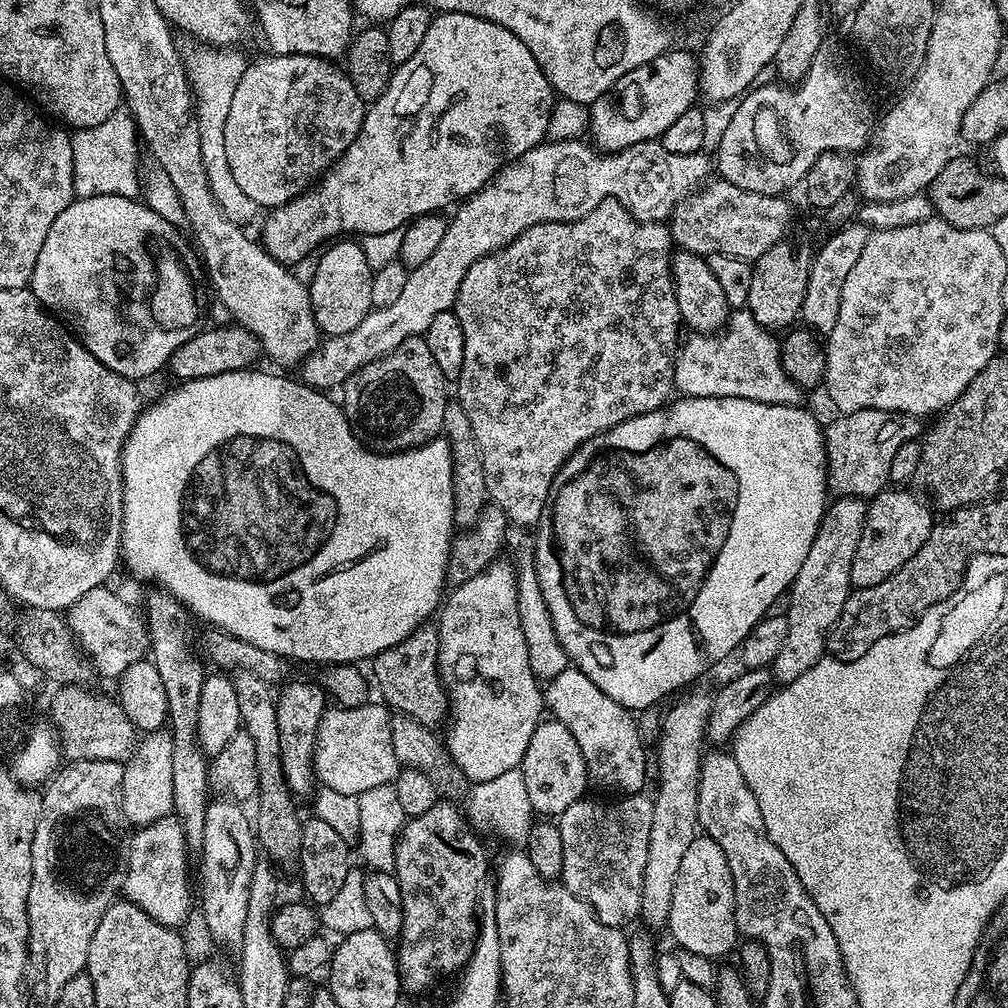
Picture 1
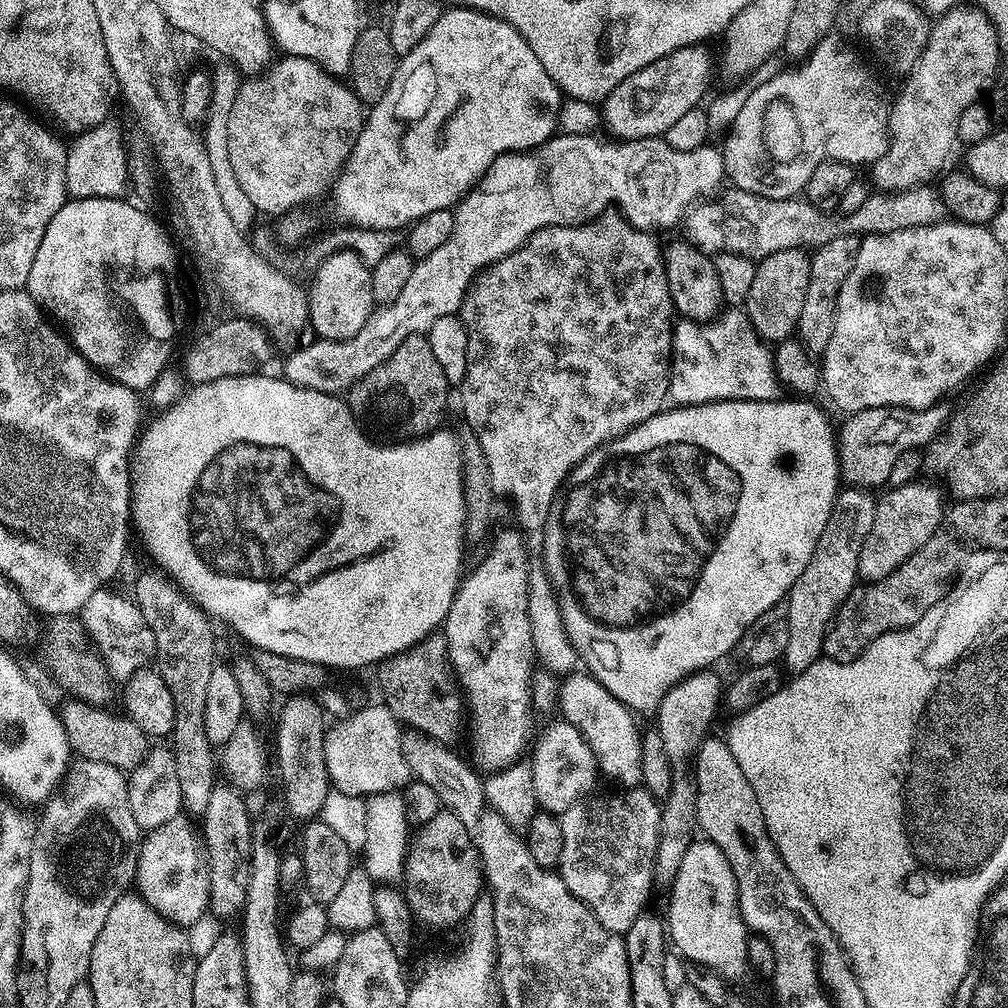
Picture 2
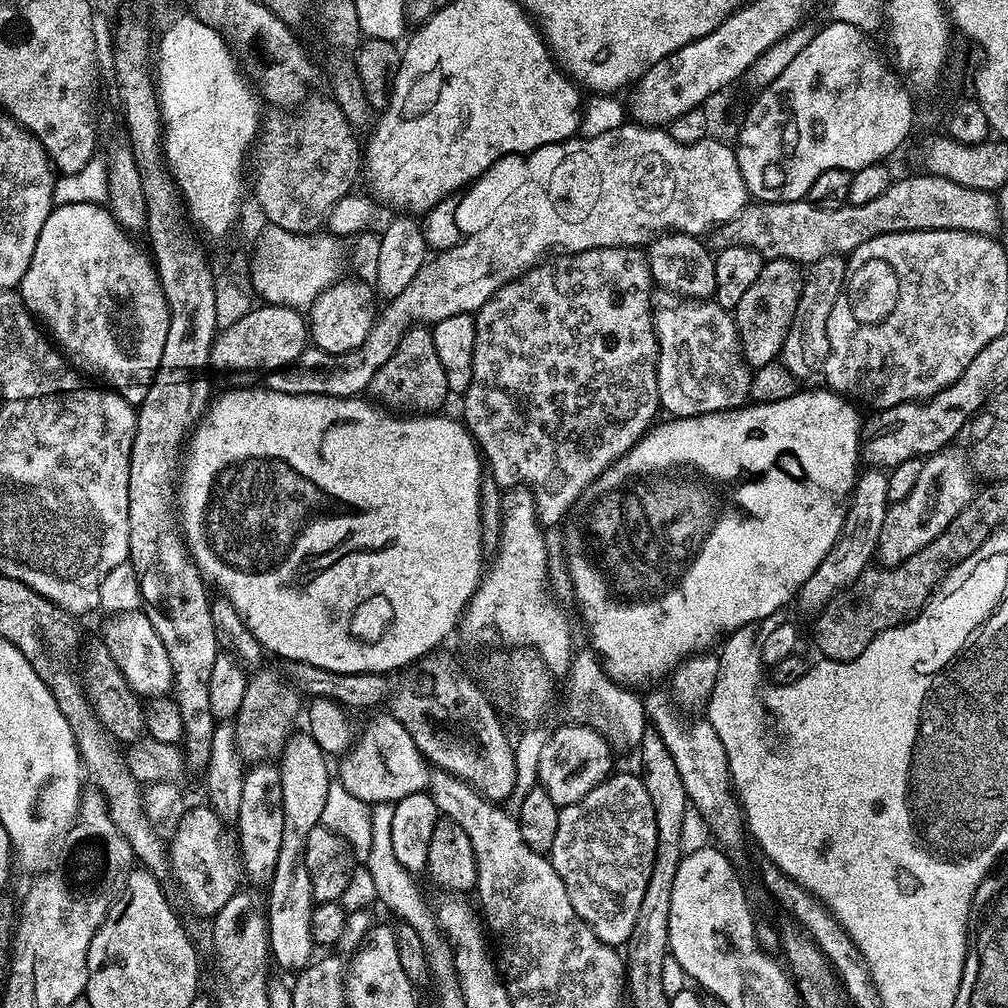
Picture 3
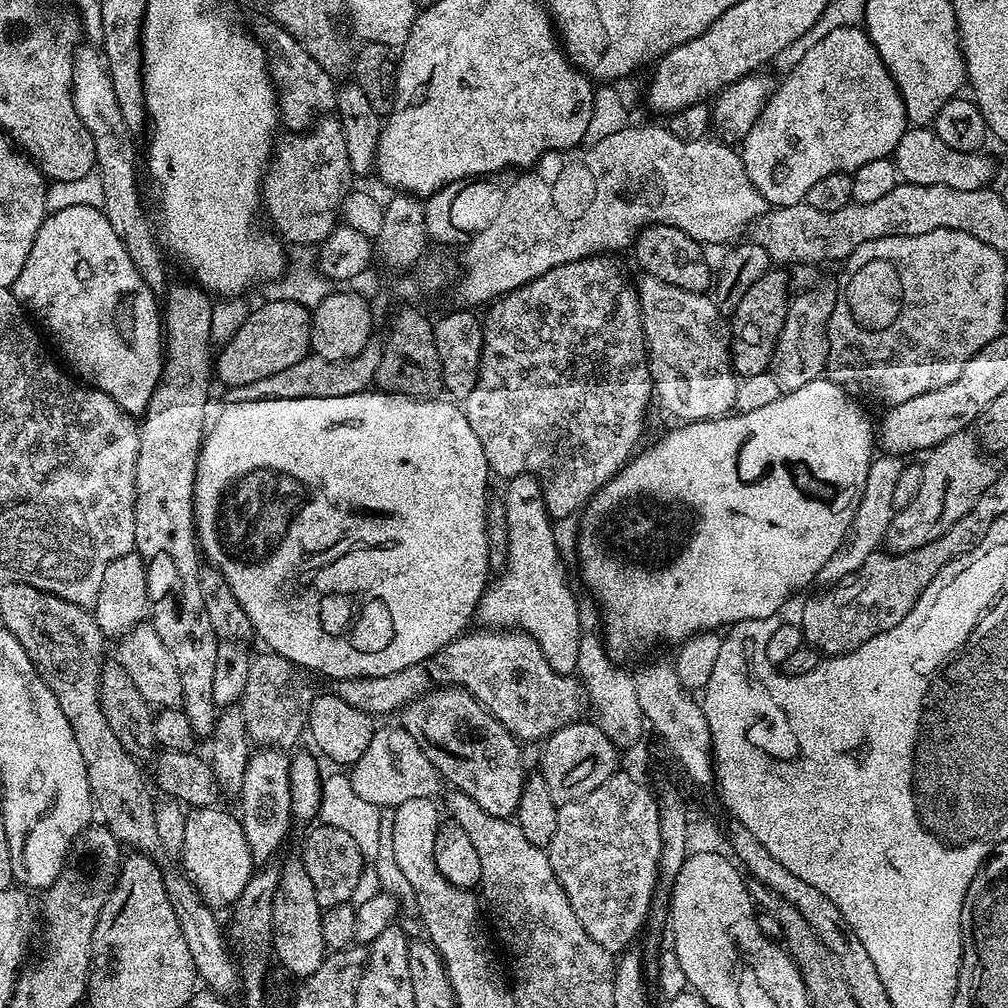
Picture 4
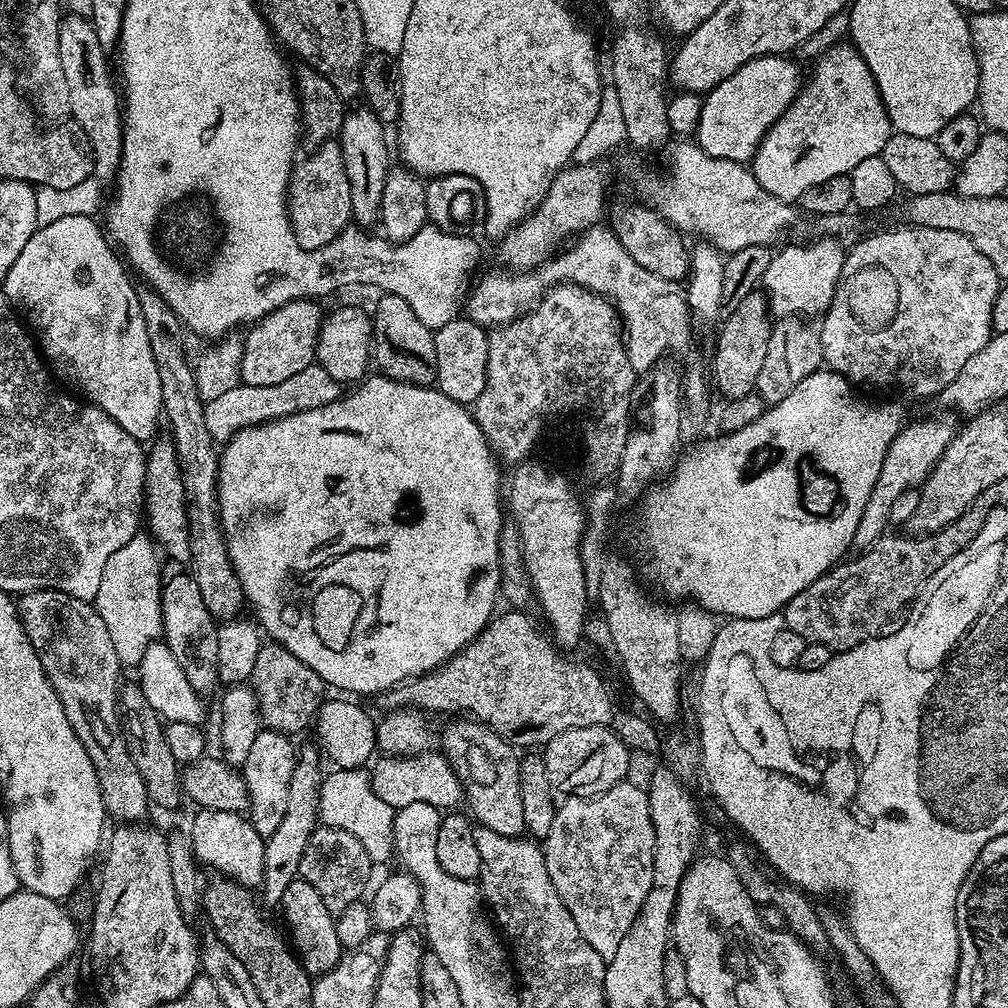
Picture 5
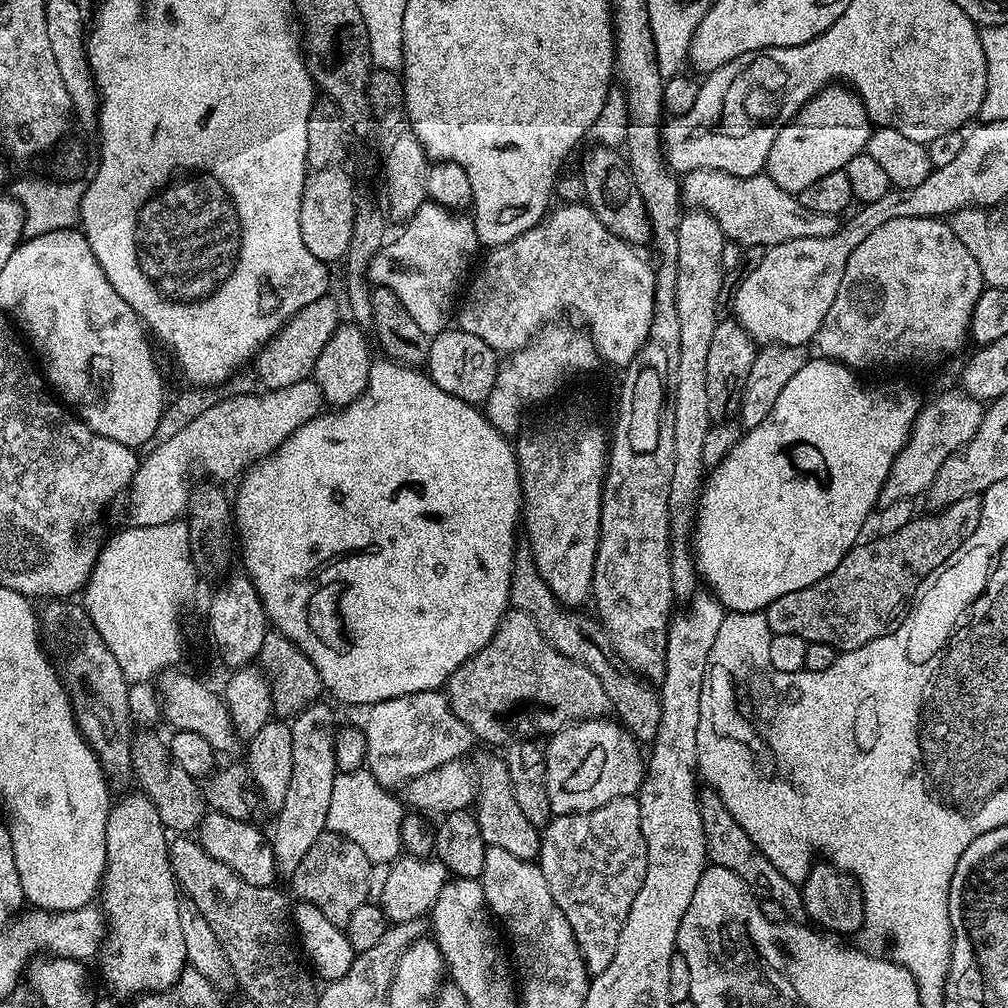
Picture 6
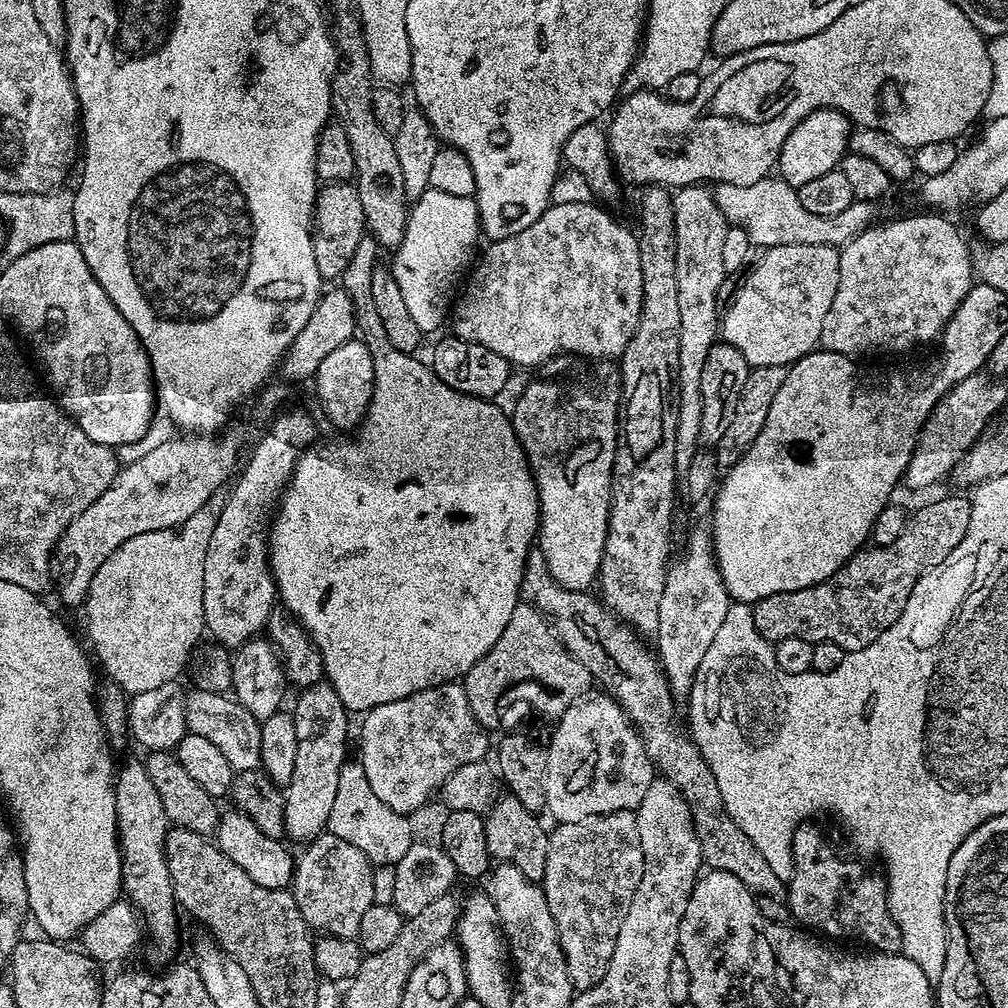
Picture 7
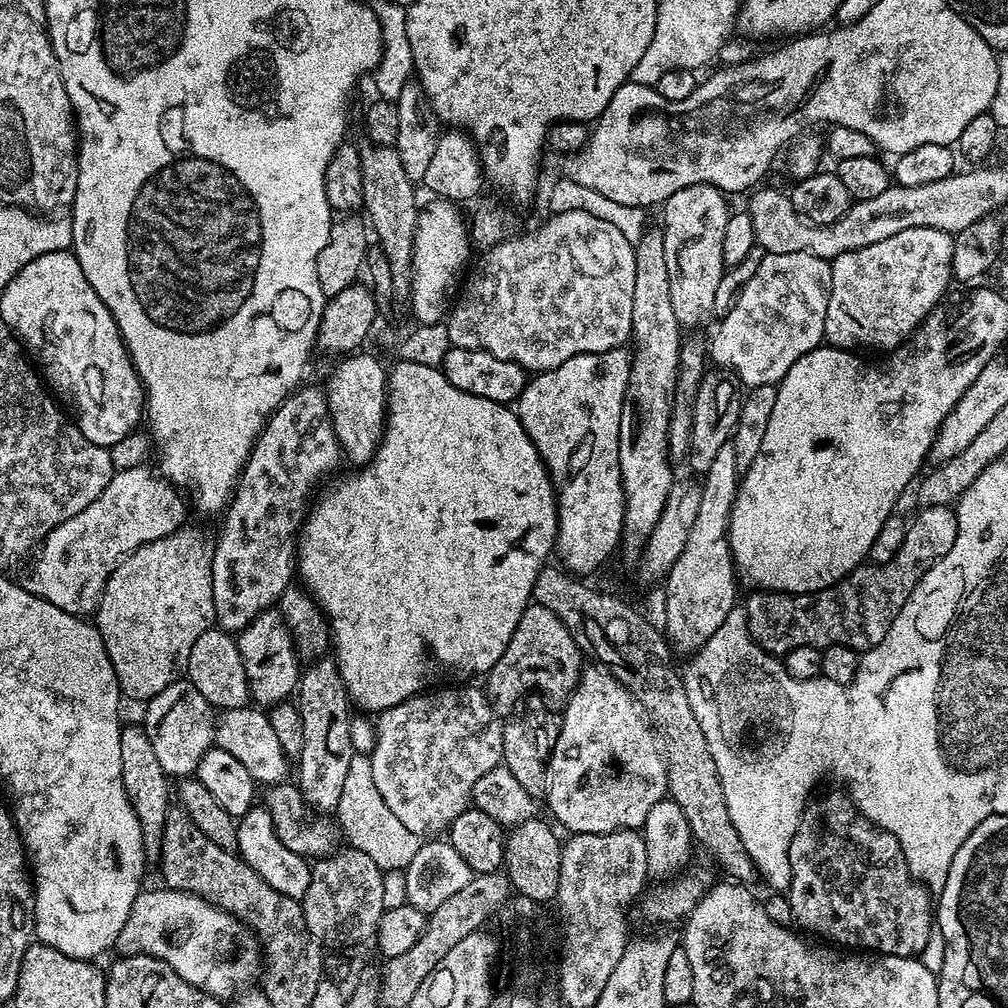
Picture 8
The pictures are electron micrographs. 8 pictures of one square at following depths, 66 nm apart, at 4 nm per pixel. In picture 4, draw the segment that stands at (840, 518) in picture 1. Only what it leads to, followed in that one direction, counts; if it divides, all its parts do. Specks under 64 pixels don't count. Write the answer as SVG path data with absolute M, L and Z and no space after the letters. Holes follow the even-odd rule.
M880 454L873 459L870 470L866 474L860 501L854 510L854 518L848 527L848 535L844 537L838 550L834 550L830 562L822 566L818 577L819 583L831 586L847 580L852 573L860 569L862 562L866 562L866 558L870 558L870 554L874 554L884 544L884 535L890 526L894 511L892 506L894 485L898 482L901 467L901 461L891 454Z

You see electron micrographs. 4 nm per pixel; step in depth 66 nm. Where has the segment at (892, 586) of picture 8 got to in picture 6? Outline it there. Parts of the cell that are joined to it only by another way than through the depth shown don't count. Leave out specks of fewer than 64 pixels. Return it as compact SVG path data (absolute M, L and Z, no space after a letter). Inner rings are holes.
M980 496L958 498L958 502L933 511L933 516L917 515L906 522L902 530L894 530L894 534L877 535L876 540L857 542L844 555L844 560L838 562L836 569L826 574L826 578L814 582L814 586L794 590L794 594L782 594L782 598L774 598L774 602L763 609L763 616L768 619L769 633L798 634L798 638L809 644L825 644L840 652L849 652L866 642L874 642L874 638L882 638L903 620L921 582L931 572L938 570L938 566L945 564L950 554L954 554L954 550L958 550L958 546L962 546L966 538L970 538L970 534L974 534L982 514L980 501Z

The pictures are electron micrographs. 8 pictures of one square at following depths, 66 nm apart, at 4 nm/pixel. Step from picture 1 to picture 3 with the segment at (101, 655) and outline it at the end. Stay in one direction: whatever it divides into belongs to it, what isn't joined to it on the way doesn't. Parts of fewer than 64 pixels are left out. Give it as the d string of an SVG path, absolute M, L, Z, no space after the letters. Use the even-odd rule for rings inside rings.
M143 610L118 612L107 617L102 639L106 650L110 650L110 658L118 662L118 670L128 680L130 687L141 698L163 696L172 691L172 667L166 654L166 646L162 646L162 638L158 638L158 630L150 626L150 618Z

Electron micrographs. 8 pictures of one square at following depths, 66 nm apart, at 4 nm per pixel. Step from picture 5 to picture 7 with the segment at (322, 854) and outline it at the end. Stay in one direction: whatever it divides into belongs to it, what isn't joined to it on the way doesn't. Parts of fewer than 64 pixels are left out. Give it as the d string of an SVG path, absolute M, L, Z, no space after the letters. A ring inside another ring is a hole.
M327 830L308 841L301 852L304 853L294 860L290 891L294 902L298 902L298 910L302 910L302 918L313 933L356 940L362 926L362 914L370 910L374 898L372 861L358 850L358 846L350 846L350 842Z

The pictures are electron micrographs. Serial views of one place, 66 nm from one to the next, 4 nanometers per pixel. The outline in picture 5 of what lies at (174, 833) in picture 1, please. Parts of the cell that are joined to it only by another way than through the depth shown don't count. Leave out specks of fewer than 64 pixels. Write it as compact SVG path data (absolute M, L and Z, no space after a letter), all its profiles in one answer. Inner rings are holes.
M199 809L192 820L192 855L205 869L213 868L213 873L229 880L236 880L243 888L259 889L264 870L265 837L254 830L247 815L226 810Z

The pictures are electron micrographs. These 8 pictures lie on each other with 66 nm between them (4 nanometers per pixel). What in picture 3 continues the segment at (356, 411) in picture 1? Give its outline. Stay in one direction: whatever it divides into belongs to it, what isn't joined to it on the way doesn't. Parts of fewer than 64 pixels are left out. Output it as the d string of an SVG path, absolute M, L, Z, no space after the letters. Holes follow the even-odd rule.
M424 326L409 328L402 342L398 342L396 353L374 374L366 392L377 405L385 404L388 407L385 409L396 414L439 413L450 393L446 370L442 370L442 362L438 362L438 350L434 350L431 331Z

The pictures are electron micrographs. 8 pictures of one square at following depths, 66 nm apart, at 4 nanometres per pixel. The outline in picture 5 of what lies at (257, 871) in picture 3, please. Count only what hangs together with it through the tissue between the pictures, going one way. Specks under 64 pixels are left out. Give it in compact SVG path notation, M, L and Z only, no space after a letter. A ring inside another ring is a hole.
M264 728L250 745L250 755L242 766L242 775L248 791L248 820L258 830L258 834L267 838L278 830L278 825L286 815L286 806L290 799L290 778L294 778L294 766L298 755L297 745L292 745L291 735L275 732L273 728Z

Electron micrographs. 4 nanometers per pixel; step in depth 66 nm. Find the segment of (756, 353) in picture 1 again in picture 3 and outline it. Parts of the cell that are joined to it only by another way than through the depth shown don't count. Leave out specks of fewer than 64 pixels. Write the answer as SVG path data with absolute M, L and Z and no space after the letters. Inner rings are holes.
M661 291L654 300L654 319L656 340L660 344L660 357L656 367L658 394L661 409L665 413L668 411L669 417L701 416L745 407L750 396L753 373L740 348L740 335L731 311L715 302L682 302L681 297Z

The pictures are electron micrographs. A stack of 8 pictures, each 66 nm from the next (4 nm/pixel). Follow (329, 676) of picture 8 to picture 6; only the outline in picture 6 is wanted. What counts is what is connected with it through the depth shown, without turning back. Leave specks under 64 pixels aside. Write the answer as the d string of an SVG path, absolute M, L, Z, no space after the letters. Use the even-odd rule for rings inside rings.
M325 702L311 704L309 708L303 708L297 712L291 721L290 727L294 738L294 770L290 773L290 786L286 789L286 802L275 813L276 825L270 831L270 843L272 852L276 856L276 871L281 877L291 878L294 870L298 870L298 865L302 862L302 857L318 842L318 838L326 831L328 823L326 814L330 814L330 794L334 790L334 778L337 774L335 758L335 742L338 733L336 726L336 716L332 713L332 708Z

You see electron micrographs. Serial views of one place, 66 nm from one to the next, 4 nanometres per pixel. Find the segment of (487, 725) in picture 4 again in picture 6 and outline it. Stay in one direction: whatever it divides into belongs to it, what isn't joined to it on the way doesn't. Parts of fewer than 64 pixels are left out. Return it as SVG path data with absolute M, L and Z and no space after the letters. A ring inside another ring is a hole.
M503 759L492 760L478 772L478 791L474 801L474 815L482 830L485 845L490 848L501 848L514 854L516 858L535 861L540 855L541 829L531 824L522 815L522 809L514 798L510 784L510 774Z

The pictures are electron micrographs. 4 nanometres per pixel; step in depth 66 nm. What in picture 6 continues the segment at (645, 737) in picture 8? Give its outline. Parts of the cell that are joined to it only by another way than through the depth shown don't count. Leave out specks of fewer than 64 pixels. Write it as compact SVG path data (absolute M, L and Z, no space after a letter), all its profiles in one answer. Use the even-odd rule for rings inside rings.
M615 719L581 720L560 729L549 740L552 741L546 744L544 761L550 806L556 816L589 812L598 806L606 806L606 802L614 798L639 793L646 760L643 755L640 757L641 745L636 737Z

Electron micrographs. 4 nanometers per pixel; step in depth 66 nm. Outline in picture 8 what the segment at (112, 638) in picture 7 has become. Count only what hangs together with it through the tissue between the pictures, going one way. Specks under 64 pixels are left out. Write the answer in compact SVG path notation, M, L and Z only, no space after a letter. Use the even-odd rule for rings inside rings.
M180 529L177 533L172 533L164 538L155 539L154 542L146 546L139 547L138 550L126 556L117 565L107 584L104 587L103 594L100 596L99 606L94 614L94 623L98 632L103 638L103 644L107 650L107 656L114 666L115 676L120 683L120 691L125 697L132 700L148 700L151 696L159 697L168 686L185 675L188 664L190 650L194 642L200 638L202 633L211 629L215 623L216 611L213 604L213 584L212 584L212 557L211 547L204 542L203 538L196 532L187 532L187 529Z

